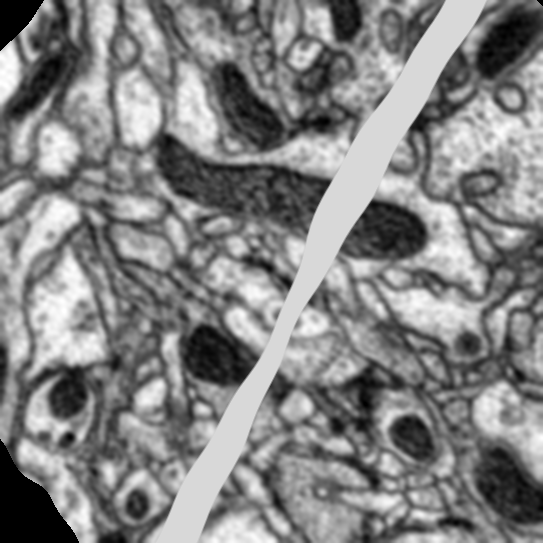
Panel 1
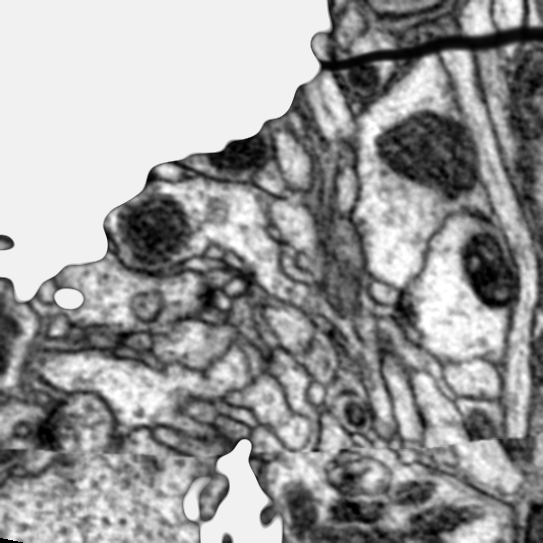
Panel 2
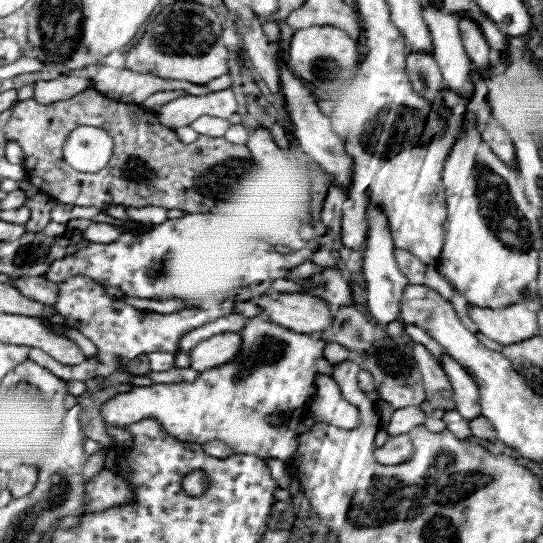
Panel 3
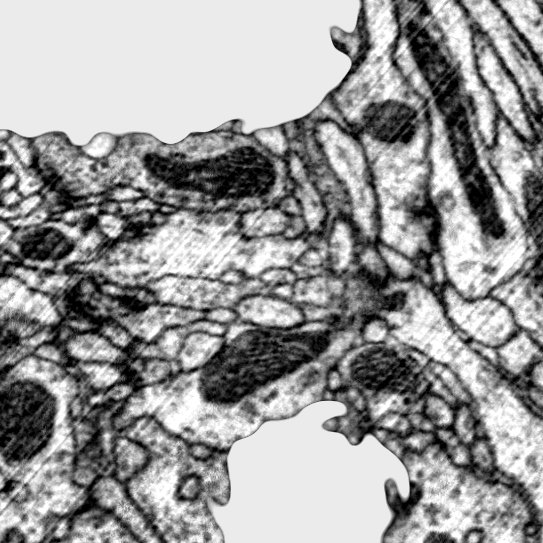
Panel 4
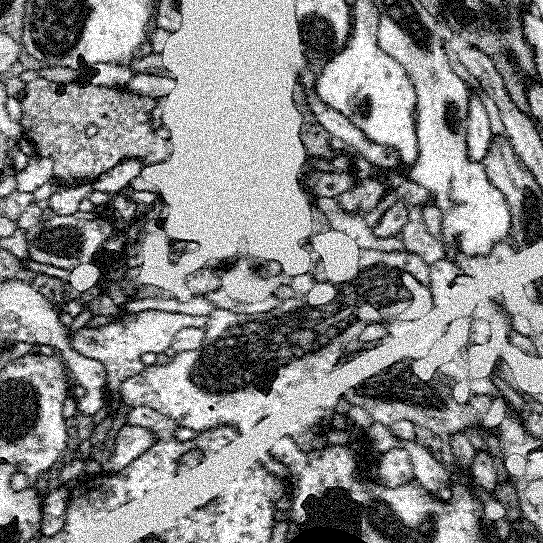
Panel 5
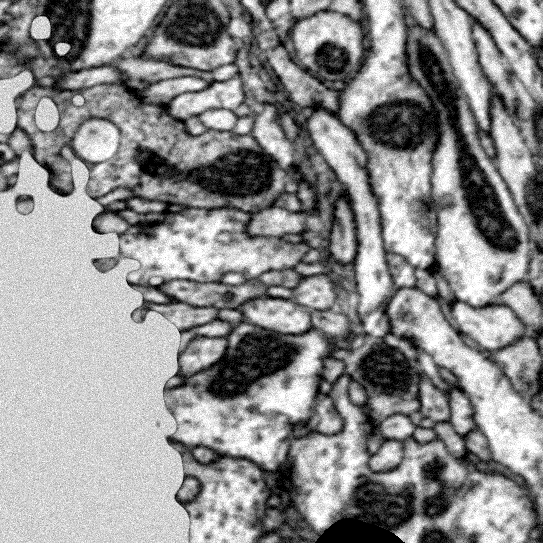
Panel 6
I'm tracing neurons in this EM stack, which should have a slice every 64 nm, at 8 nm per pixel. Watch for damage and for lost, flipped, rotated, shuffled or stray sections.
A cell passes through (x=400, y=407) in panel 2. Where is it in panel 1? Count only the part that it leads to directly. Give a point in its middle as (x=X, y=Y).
(x=243, y=0)

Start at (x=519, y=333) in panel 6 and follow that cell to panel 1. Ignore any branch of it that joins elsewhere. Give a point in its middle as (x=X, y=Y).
(x=138, y=101)

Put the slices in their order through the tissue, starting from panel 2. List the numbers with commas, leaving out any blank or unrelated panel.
2, 3, 6, 4, 5, 1

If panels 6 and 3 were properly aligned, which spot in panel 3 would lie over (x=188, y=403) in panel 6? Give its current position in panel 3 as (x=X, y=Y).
(x=197, y=396)

